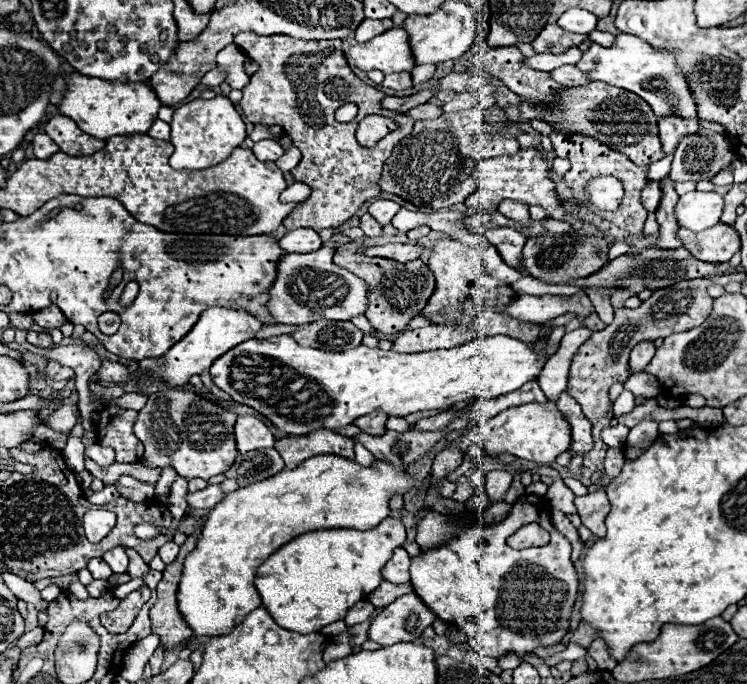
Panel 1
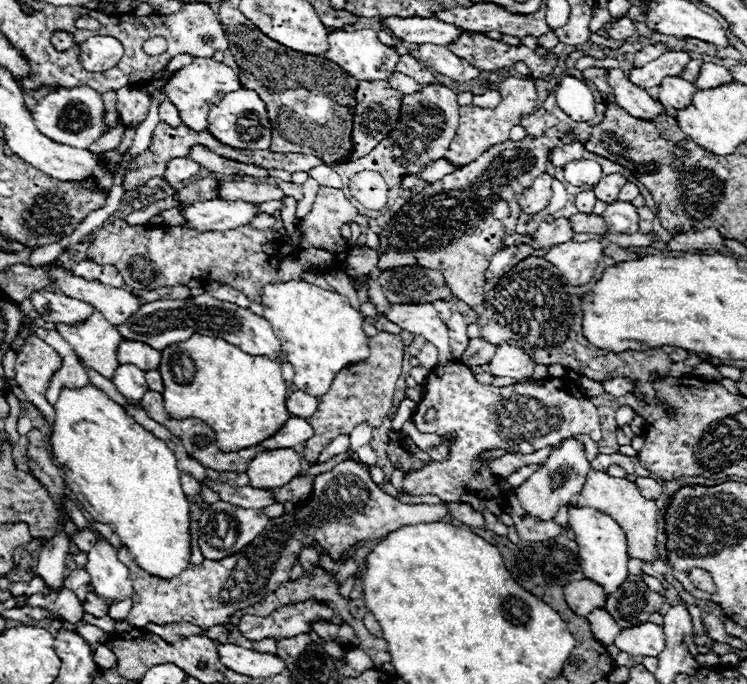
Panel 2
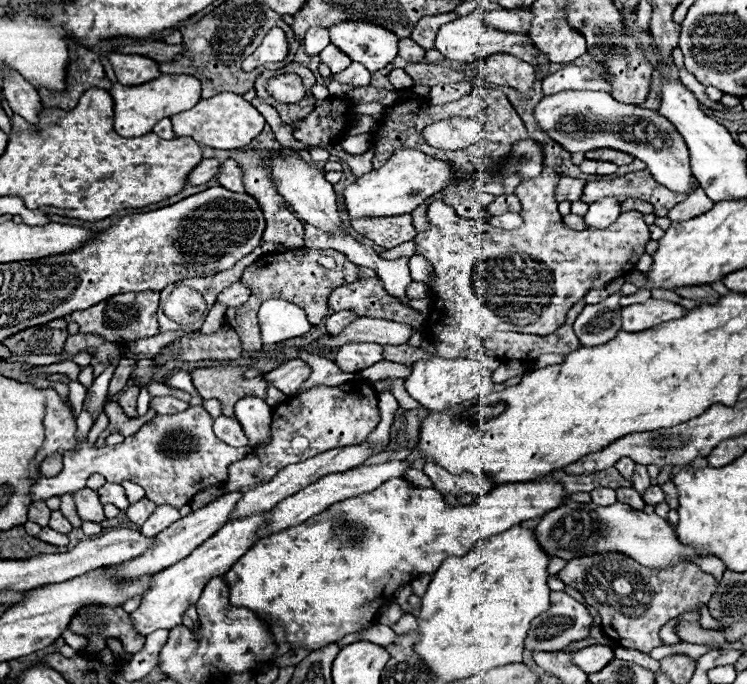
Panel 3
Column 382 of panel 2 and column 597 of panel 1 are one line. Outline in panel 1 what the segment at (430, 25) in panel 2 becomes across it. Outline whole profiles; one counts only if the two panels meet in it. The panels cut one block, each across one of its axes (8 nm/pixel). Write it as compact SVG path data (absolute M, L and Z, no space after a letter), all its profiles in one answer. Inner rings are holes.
M582 8L566 10L558 20L558 24L564 30L574 32L574 34L590 34L592 30L596 30L596 22L598 22L598 18L586 10L582 10Z

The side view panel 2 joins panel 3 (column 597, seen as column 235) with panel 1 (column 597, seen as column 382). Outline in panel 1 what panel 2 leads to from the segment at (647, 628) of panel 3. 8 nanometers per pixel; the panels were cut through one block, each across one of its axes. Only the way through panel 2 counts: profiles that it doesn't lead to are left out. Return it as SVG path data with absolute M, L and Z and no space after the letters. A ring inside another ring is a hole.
M590 492L586 496L574 498L574 504L578 508L578 514L582 518L582 524L594 532L594 536L604 538L606 526L604 520L610 512L610 502L606 498L606 492Z

